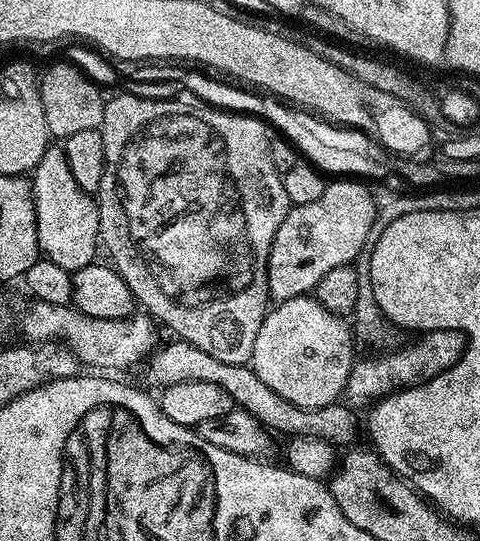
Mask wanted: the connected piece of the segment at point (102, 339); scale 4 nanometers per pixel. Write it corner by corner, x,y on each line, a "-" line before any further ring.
35,301
32,306
23,317
23,333
28,337
26,340
31,343
70,343
82,364
92,365
95,371
131,369
138,361
139,364
146,362
161,341
156,322
143,311
121,319
93,319
71,305
50,305
44,301

